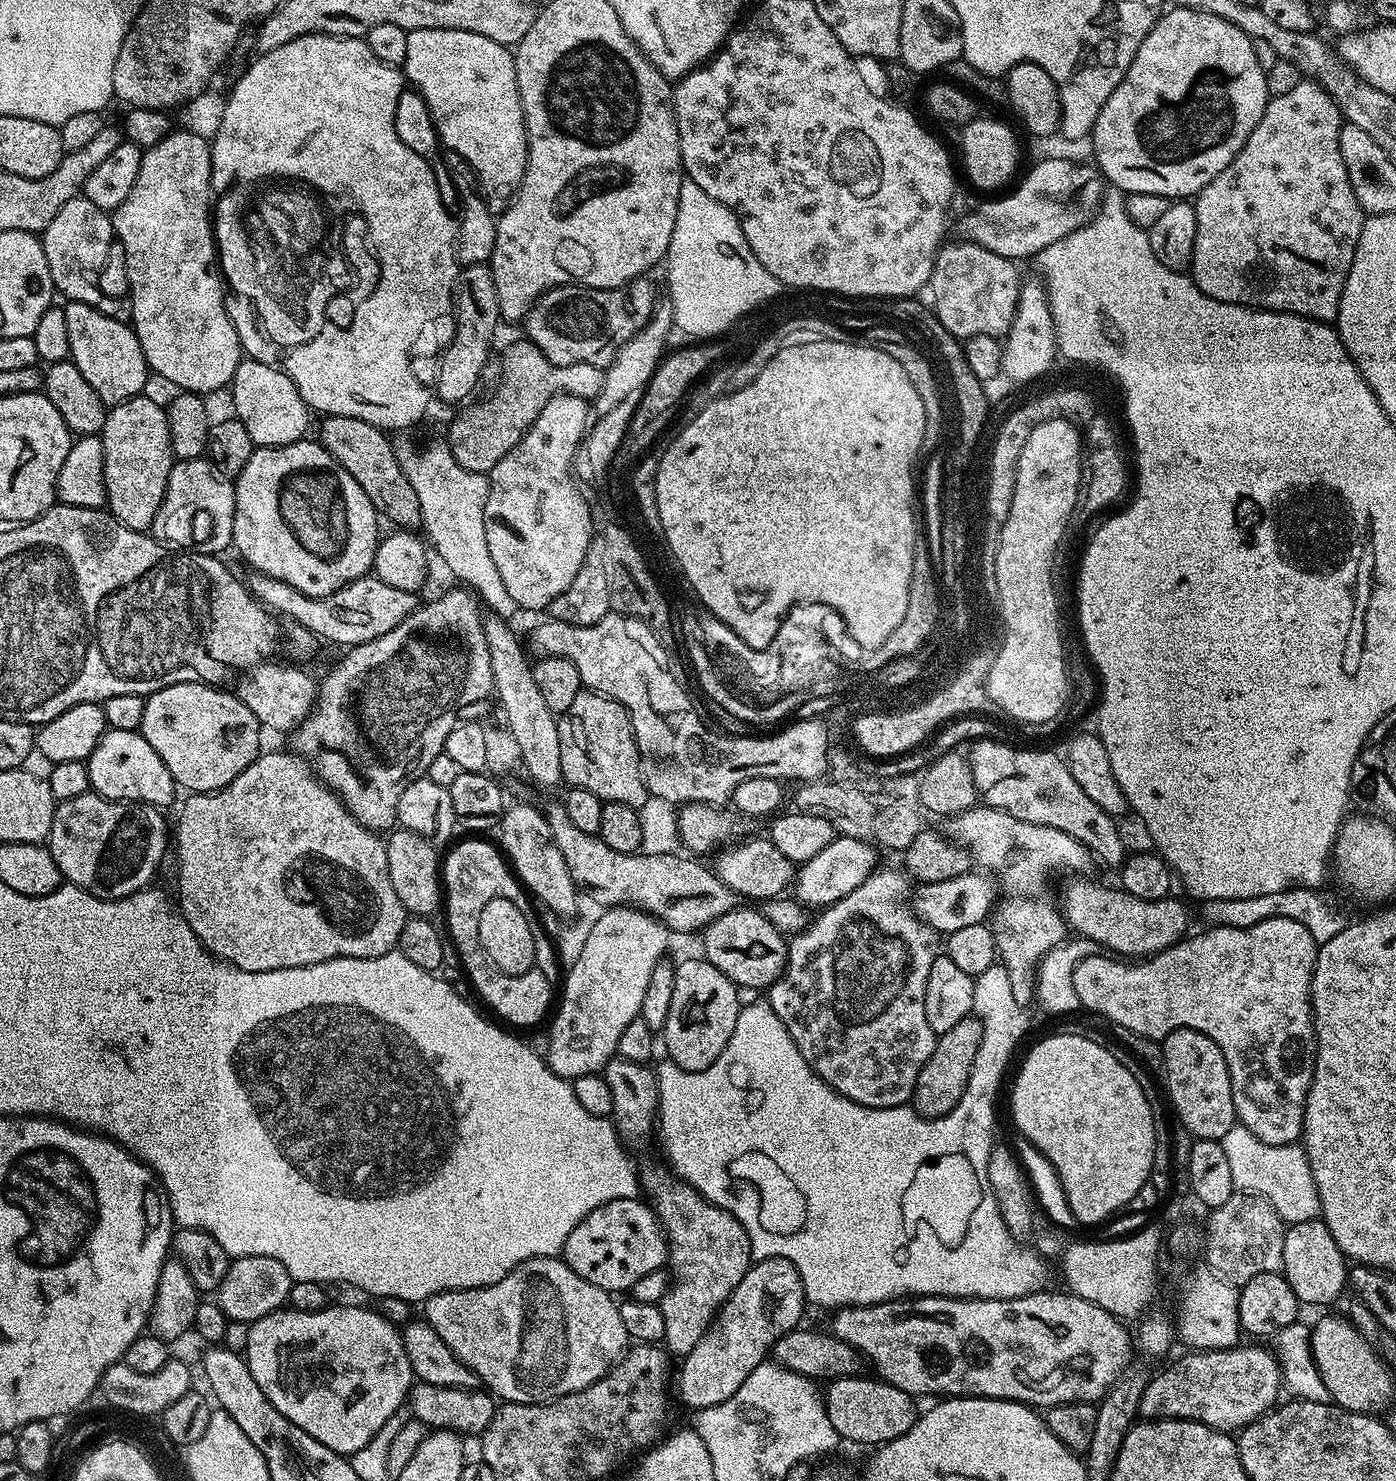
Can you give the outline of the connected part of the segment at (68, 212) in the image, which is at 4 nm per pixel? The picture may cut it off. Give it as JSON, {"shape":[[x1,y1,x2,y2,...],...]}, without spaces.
{"shape":[[83,194,74,197,56,214,42,233,46,262,50,266,52,287,65,297,65,301,77,300,97,308,102,314,119,317,120,304,112,296,107,296,100,289,100,275,108,264,108,255,114,248,114,220,94,202,87,200]]}

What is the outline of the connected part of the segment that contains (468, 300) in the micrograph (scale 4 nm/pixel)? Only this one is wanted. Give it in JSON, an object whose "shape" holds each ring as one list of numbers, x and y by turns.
{"shape":[[473,264,459,273,454,289,454,331,452,341,443,349,436,370,435,395,448,404,464,400,476,388,484,367,488,364,488,347,496,324,501,323,498,294,494,290,491,267]]}

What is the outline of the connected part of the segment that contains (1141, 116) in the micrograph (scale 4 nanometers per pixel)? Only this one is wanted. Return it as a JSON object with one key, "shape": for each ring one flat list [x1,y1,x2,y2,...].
{"shape":[[1169,7,1146,34,1130,70,1118,82,1114,94,1094,122,1090,145,1096,151,1095,167,1113,188,1121,192,1192,198,1204,189,1242,150,1246,138,1258,126,1268,101,1268,74,1254,58,1252,37,1238,26,1189,8]]}

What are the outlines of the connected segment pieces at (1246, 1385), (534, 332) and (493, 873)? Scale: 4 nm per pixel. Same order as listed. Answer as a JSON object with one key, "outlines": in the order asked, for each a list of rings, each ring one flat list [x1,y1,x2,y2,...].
{"outlines":[[[1244,1347,1184,1354,1188,1356,1149,1379,1146,1390,1142,1390,1140,1416,1146,1420,1193,1420,1229,1434,1239,1433,1247,1424,1267,1416,1281,1399,1280,1363,1271,1347]],[[648,278,633,280,622,288,550,288,528,312,526,336,552,364,604,366,633,334,644,327,657,303,658,297]],[[464,840,461,844,455,844,447,849,448,857,445,855,442,860,442,913,448,919,447,939,451,947,452,944,456,947,469,982,476,987,477,994,501,1016,499,1019,505,1025,517,1024,520,1028,531,1029,536,1026,531,1024,541,1023,545,1019,542,1010,518,1010,520,1002,518,998,514,998,514,986,504,986,507,975,499,972,488,961,482,938,478,938,478,922,482,919,482,909,486,907,486,902,494,898,520,896,525,889,512,871,503,851,495,843,492,845,484,840]]]}

